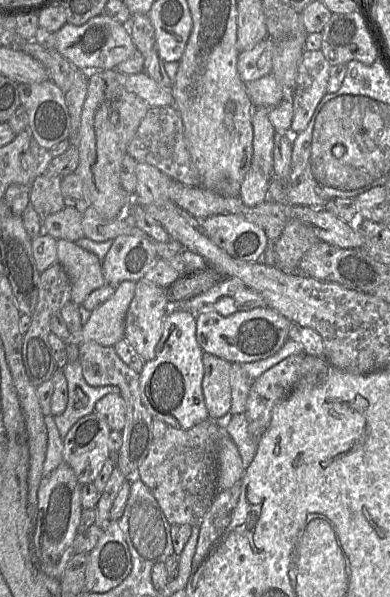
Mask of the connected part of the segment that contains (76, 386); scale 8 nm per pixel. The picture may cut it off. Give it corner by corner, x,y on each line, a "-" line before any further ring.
79,360
68,362
62,369
68,385
68,402
65,411
54,416
59,434
64,438
82,417
95,411
96,402
107,394
120,394
116,386
92,387
84,379

